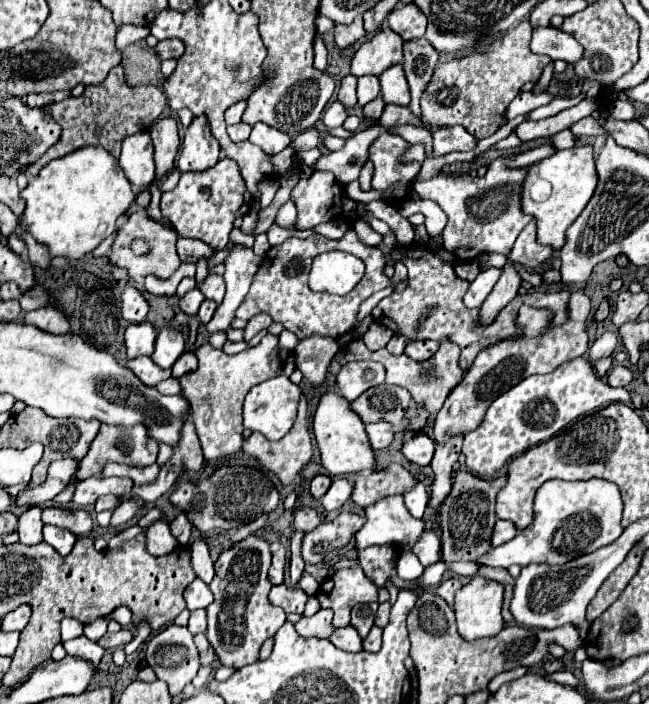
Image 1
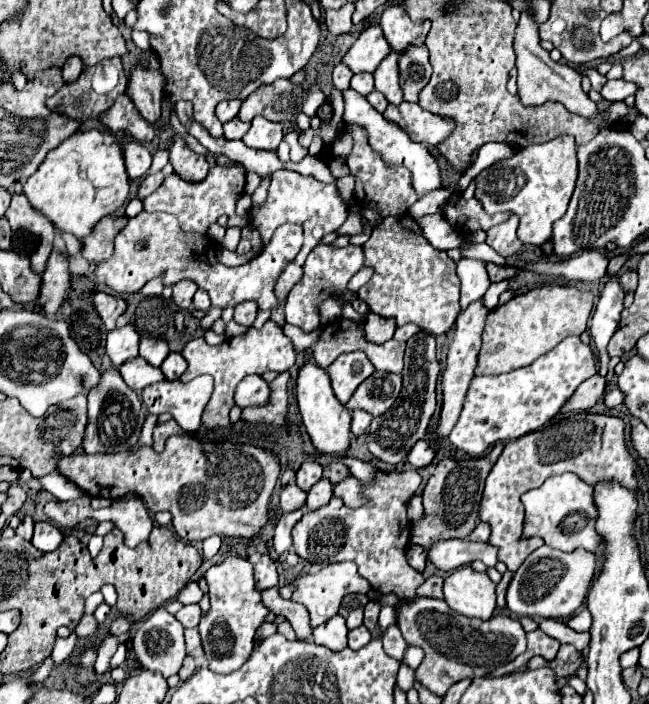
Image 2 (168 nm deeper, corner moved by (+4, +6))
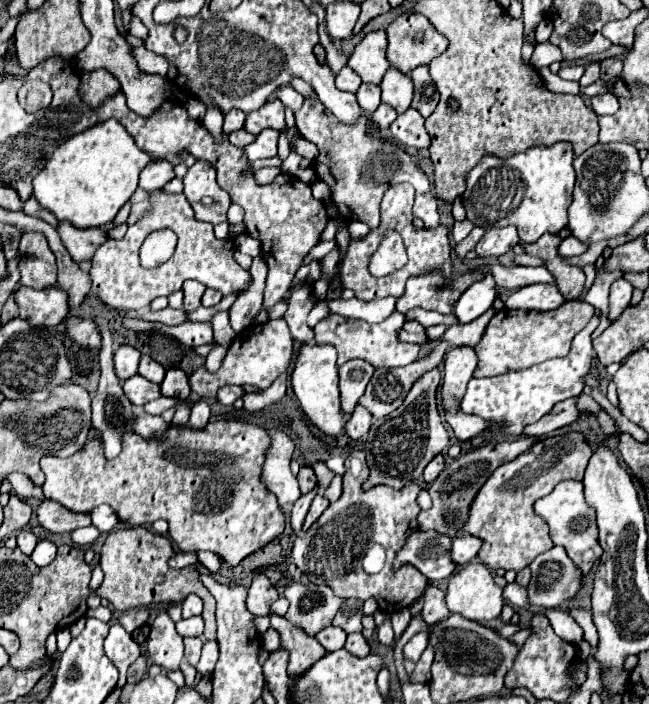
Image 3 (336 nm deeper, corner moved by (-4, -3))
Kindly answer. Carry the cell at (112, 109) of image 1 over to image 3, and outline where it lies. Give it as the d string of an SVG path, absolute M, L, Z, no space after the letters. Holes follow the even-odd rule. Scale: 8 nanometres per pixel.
M94 70L82 76L78 94L84 100L84 104L88 104L88 108L96 110L104 100L108 100L108 96L114 96L120 90L120 82L116 80L116 76L112 76L112 72Z

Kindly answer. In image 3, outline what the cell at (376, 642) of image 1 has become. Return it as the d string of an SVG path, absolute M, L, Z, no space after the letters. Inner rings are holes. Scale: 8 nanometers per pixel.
M350 634L346 640L346 650L350 650L356 656L368 656L370 654L370 646L362 634Z

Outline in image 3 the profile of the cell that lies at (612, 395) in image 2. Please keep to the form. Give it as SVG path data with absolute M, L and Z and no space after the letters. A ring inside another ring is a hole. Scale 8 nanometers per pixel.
M582 393L577 396L577 406L582 412L596 414L601 406L588 394Z

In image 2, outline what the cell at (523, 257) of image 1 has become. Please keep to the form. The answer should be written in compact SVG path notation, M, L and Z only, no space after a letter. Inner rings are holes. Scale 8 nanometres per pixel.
M510 215L504 223L494 225L486 231L486 243L502 257L518 253L522 249L522 243L520 239L516 239L516 227L518 227L518 219L516 215Z

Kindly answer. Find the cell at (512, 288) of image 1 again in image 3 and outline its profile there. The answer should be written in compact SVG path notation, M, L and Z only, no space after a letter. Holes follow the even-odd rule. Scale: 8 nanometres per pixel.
M470 346L452 348L444 356L442 398L456 400L456 406L460 406L460 400L464 398L464 388L468 386L468 380L472 380L476 364L478 364L478 356L474 348Z

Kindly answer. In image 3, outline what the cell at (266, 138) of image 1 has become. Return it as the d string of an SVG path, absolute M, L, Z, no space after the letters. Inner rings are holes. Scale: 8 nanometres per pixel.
M274 128L262 130L252 144L248 144L244 150L248 154L248 160L258 160L258 158L274 158L278 154L278 138L280 132Z

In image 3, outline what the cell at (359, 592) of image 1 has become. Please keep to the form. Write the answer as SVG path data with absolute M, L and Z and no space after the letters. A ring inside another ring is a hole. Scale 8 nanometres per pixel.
M290 584L284 590L284 596L290 600L286 618L304 628L310 636L328 628L344 604L342 598L336 598L332 588L318 584Z

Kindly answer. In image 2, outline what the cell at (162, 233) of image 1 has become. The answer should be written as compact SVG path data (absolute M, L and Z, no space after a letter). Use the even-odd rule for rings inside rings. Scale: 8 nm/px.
M104 217L100 219L100 223L96 223L96 227L92 229L92 233L82 241L82 251L80 255L88 261L100 261L100 259L108 259L108 255L112 255L112 239L116 237L116 231L120 231L120 227L124 227L128 219L126 217Z

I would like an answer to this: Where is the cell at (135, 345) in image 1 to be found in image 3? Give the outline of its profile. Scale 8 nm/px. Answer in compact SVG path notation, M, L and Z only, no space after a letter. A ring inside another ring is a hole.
M122 344L116 352L114 352L114 364L116 364L116 374L120 380L126 380L130 376L136 374L140 362L140 350L130 346L130 344Z

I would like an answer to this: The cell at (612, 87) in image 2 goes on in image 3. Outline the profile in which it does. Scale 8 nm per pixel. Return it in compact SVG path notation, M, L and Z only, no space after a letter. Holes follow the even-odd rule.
M610 92L592 98L592 108L596 114L612 114L618 110L618 106L620 106L620 100Z

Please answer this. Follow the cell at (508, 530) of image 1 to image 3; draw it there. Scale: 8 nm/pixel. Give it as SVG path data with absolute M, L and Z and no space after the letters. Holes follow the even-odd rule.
M458 536L452 540L452 560L458 566L466 566L468 562L472 562L478 552L482 548L482 540L476 540L476 536Z

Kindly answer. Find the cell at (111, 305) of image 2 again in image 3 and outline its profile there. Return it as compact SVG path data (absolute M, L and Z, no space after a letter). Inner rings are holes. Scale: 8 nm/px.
M68 318L66 320L66 336L70 336L74 342L78 342L84 348L98 348L98 328L94 320L88 318Z

